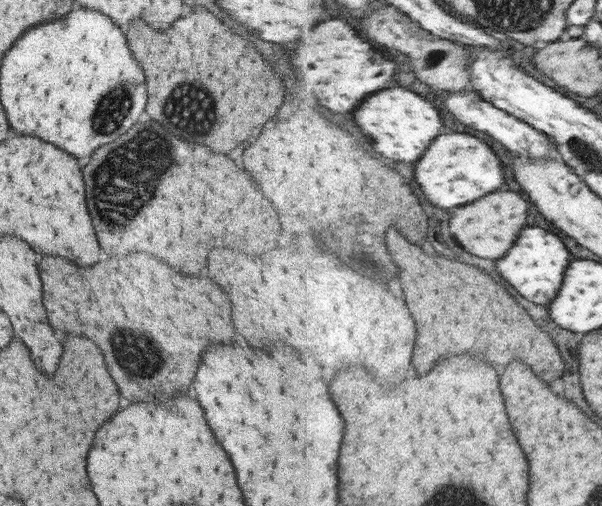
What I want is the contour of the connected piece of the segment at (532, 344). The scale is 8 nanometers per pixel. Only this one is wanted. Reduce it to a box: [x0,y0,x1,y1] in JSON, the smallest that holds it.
[388,229,566,383]

